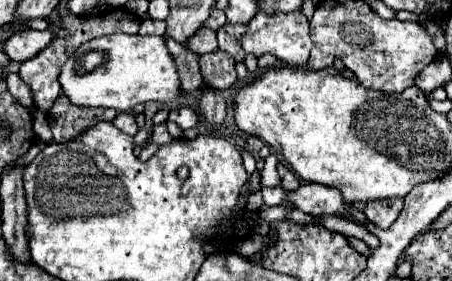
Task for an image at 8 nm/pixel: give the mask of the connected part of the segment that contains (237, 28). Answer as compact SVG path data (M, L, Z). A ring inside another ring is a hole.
M226 23L226 25L218 31L218 47L220 47L222 51L226 51L228 55L232 55L236 63L244 61L244 57L246 57L244 49L242 49L242 45L240 45L242 35L244 35L244 29L246 29L246 25Z

